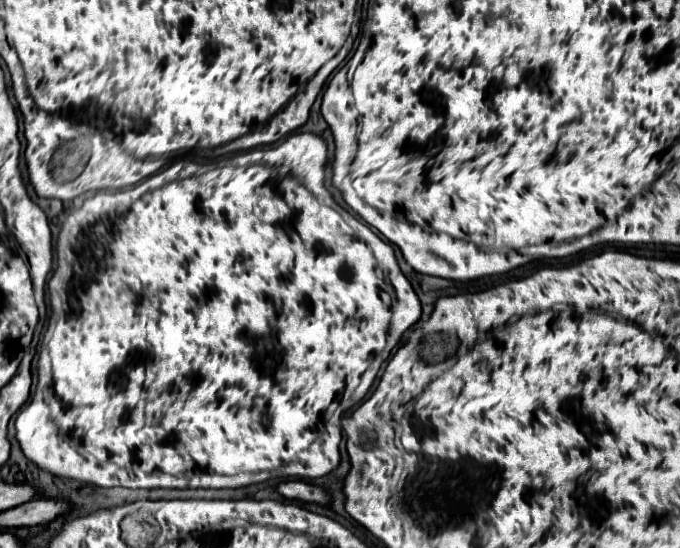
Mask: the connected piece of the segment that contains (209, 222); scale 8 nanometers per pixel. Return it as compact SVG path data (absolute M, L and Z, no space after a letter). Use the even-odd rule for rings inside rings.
M296 133L286 137L276 147L255 148L233 155L231 159L240 165L224 167L225 159L208 164L180 160L136 185L98 191L96 195L88 197L80 209L72 211L62 223L56 245L58 267L52 275L52 281L47 283L51 315L46 333L52 333L52 337L46 336L43 341L49 352L38 354L38 385L32 395L44 399L30 397L31 400L20 410L16 419L16 439L20 449L40 469L56 477L76 479L102 488L235 489L272 478L318 479L340 465L340 417L366 397L382 361L386 361L390 351L398 345L404 331L420 321L420 299L414 293L410 281L400 271L394 249L374 235L371 227L358 217L352 216L341 206L334 209L338 203L334 203L332 195L324 187L328 145L320 135ZM280 165L286 165L296 179L292 179L292 175L288 175L288 171L284 171ZM114 465L120 471L112 471Z

